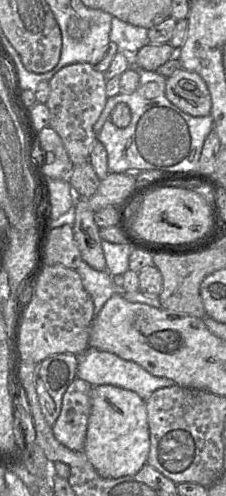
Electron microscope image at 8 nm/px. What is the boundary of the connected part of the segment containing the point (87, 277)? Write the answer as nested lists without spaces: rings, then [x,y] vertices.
[[[82,261],[76,271],[79,273],[85,290],[94,303],[94,317],[99,314],[104,304],[117,291],[112,275],[107,271],[98,271]]]

